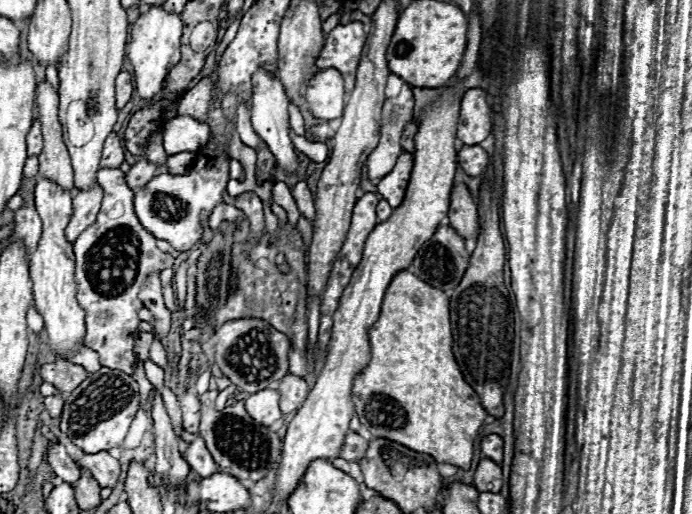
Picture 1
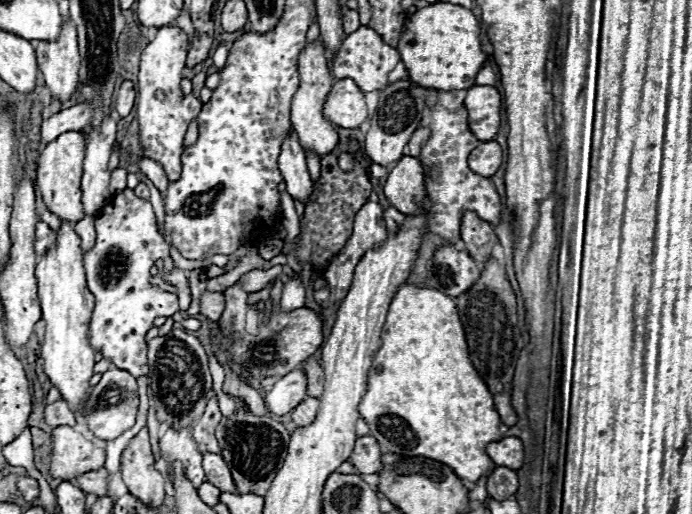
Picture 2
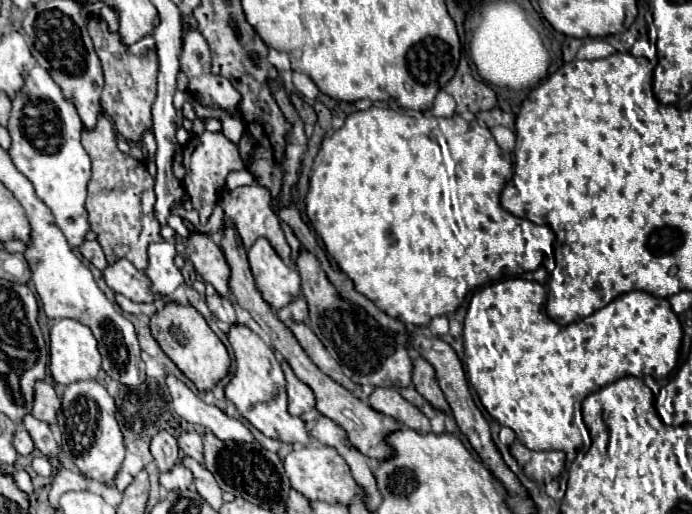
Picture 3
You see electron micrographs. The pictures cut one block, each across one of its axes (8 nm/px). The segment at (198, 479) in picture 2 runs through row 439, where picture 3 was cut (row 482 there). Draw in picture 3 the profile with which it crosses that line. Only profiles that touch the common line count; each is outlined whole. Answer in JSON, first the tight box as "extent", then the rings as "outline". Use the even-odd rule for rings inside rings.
{"extent":[160,470,194,490],"outline":[[[172,470],[172,472],[160,474],[160,484],[168,490],[174,488],[188,488],[194,482],[192,472],[188,470]]]}

